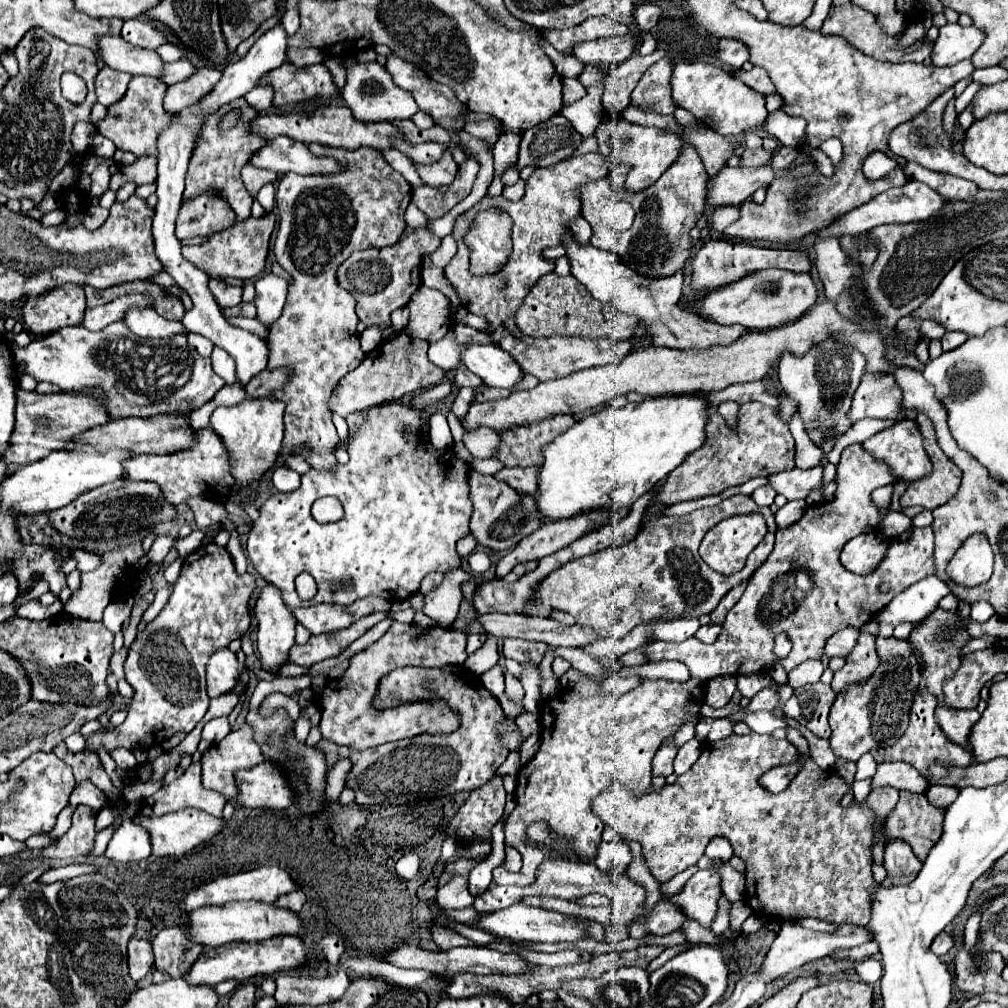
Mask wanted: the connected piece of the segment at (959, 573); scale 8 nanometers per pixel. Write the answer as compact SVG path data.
M978 535L978 543L976 539L968 539L964 547L960 547L948 563L946 572L962 586L980 585L992 575L992 559L990 543L986 543L984 535Z

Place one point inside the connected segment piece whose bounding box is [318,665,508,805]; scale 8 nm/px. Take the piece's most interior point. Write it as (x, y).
(427, 766)

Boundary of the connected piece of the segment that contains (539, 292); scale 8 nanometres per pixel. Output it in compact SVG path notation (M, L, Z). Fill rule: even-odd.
M556 273L544 275L534 289L524 297L520 309L516 311L516 327L530 337L552 337L552 335L578 335L578 337L610 337L618 335L618 339L630 337L632 321L628 315L616 311L612 305L604 305L598 299L592 299L590 291L572 275L560 277Z

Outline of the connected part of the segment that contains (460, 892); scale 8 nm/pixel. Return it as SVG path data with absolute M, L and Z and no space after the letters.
M454 875L454 879L448 879L444 885L436 885L436 903L444 909L464 909L472 905L472 895L468 893L466 879L460 875Z

